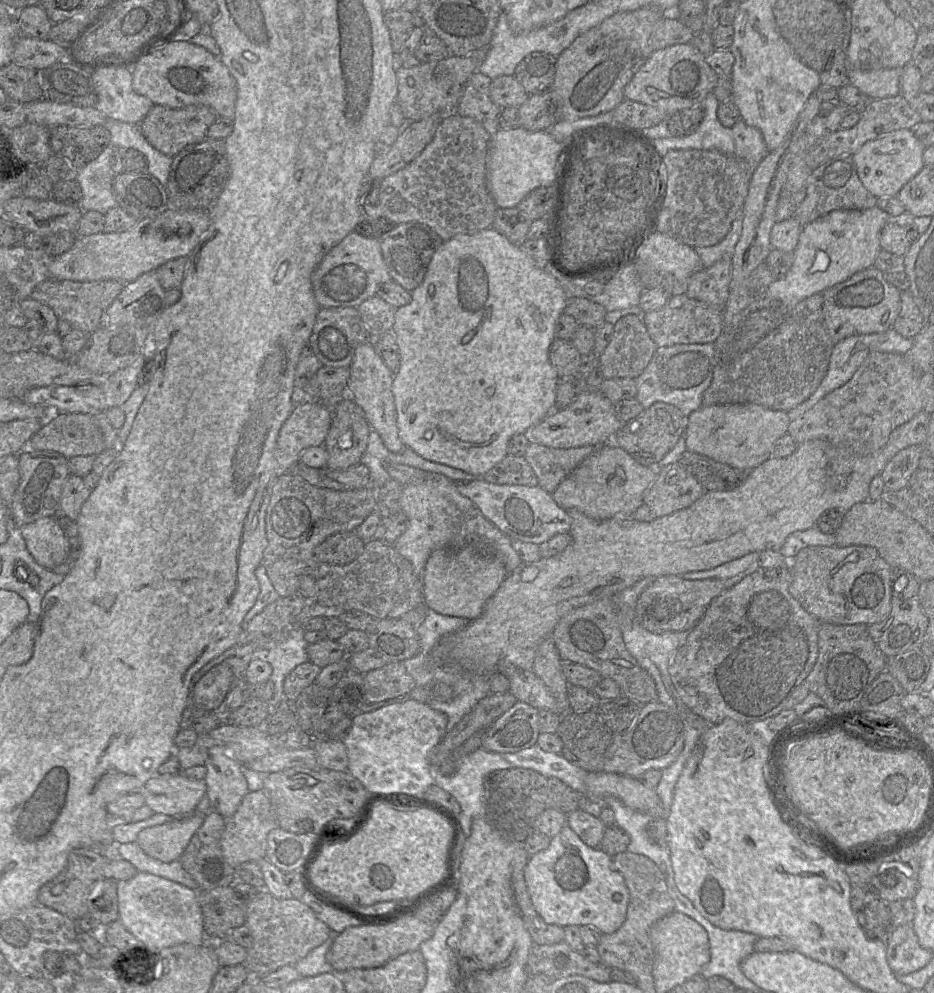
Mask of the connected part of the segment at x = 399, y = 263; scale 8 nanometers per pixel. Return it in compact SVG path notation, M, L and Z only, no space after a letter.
M419 222L398 224L385 233L379 241L391 280L410 292L422 283L434 253L445 242L432 228Z

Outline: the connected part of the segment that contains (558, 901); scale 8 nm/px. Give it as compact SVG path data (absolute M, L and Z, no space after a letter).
M565 825L547 849L530 856L524 877L536 912L550 925L591 926L601 934L617 931L626 919L629 891L612 857L587 846Z

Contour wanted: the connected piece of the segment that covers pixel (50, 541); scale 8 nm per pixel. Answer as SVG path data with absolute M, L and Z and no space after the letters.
M44 517L21 528L27 549L35 561L48 570L63 564L70 554L70 543L56 517Z

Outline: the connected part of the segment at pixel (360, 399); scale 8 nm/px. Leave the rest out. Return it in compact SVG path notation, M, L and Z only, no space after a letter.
M374 340L363 343L355 349L349 370L347 395L362 408L371 428L377 431L385 446L393 453L401 452L405 448L405 445L399 437L397 426L397 415L392 393L394 373L383 362L375 347Z

